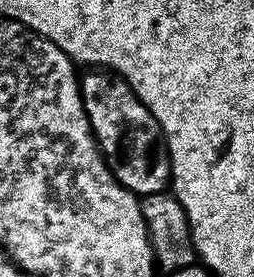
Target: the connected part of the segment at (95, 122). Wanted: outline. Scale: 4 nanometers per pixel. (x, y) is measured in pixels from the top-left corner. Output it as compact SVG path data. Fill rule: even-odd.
M87 71L82 74L81 88L87 118L91 121L95 140L99 142L99 147L103 150L103 158L107 161L107 166L111 168L112 175L129 192L140 198L164 192L171 184L171 161L167 158L165 138L163 132L159 130L157 119L153 119L151 112L139 102L137 95L129 87L129 83L122 79L112 79L99 71Z

